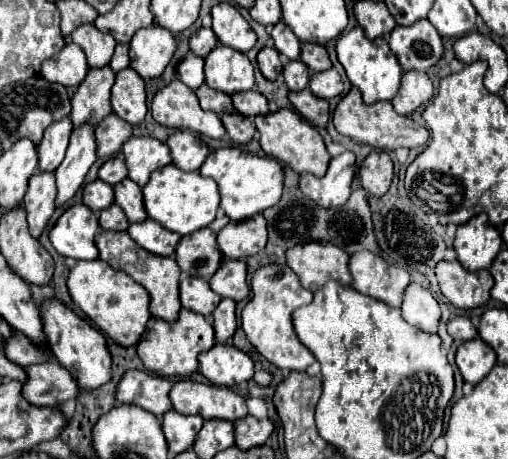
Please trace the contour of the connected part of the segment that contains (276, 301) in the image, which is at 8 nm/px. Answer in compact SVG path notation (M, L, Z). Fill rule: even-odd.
M268 264L256 270L252 276L252 298L242 310L242 330L248 342L274 366L288 370L306 370L316 358L312 352L298 340L292 328L292 312L304 304L312 302L312 292L302 288L294 272L284 264Z

